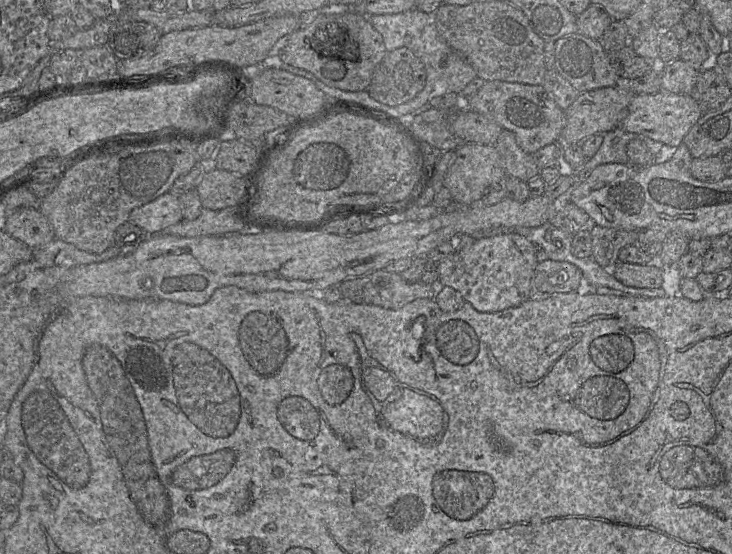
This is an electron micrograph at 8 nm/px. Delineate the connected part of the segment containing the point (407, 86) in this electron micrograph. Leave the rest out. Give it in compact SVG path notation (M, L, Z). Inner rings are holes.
M409 48L386 50L367 92L382 104L398 106L412 100L423 90L426 77L423 62Z

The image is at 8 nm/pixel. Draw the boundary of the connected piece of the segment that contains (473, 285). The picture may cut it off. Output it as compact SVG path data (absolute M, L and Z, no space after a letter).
M517 233L475 239L469 247L437 263L439 283L459 291L479 312L497 312L532 298L532 277L538 264L534 244Z

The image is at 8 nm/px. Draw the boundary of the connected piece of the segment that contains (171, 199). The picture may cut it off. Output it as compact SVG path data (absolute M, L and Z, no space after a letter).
M165 193L157 199L137 207L130 213L129 221L147 234L157 234L183 220L179 196Z

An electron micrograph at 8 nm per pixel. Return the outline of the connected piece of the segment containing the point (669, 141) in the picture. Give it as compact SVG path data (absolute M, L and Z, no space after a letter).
M660 90L655 94L633 95L628 112L619 127L624 131L643 135L675 149L703 115L704 111L690 94L674 94Z

